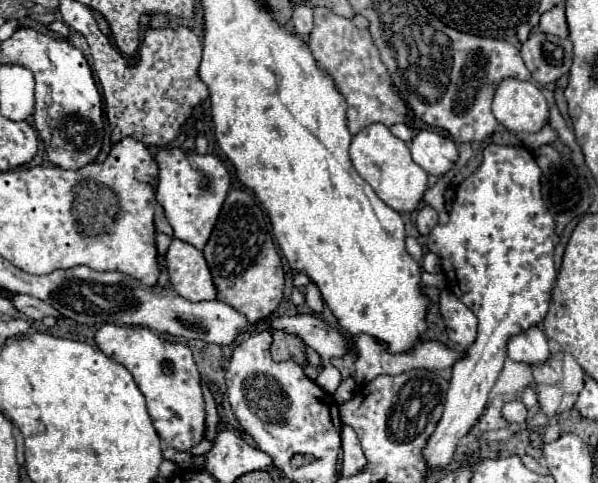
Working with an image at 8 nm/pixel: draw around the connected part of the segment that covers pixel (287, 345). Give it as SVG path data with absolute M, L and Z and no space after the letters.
M273 331L273 345L271 345L273 361L295 359L295 363L305 367L307 365L305 349L307 345L303 343L301 337L295 337L293 333L285 333L285 331Z

